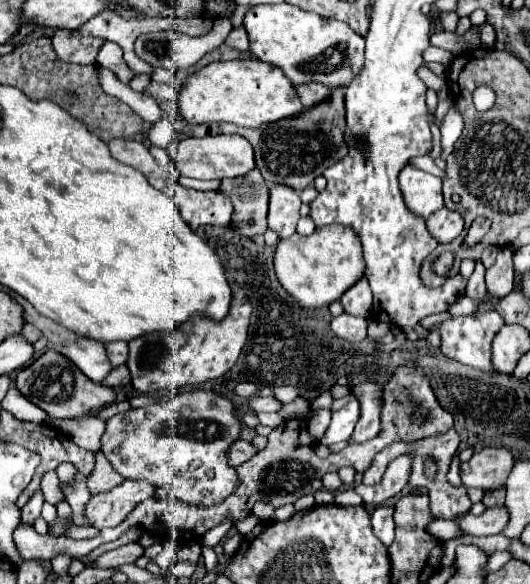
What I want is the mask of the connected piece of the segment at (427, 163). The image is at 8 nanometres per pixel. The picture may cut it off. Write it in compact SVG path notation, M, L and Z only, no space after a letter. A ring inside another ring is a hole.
M422 156L415 158L411 161L412 164L414 164L416 167L419 167L420 169L427 171L437 177L439 177L442 181L446 179L446 174L444 170L439 169L434 160L430 156Z

